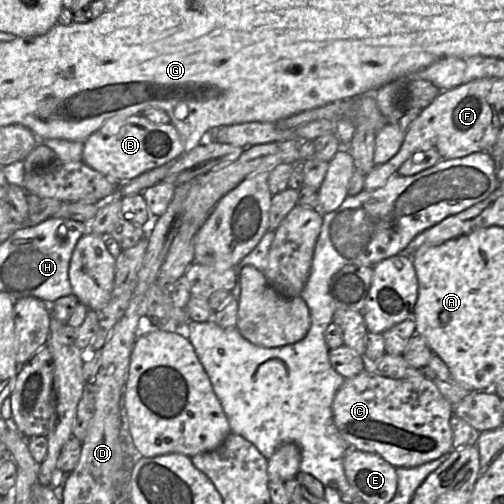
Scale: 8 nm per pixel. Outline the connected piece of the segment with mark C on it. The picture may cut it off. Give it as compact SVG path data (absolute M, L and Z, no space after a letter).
M368 366L358 375L345 378L335 394L332 411L334 423L351 449L377 454L395 468L419 466L448 454L453 449L450 419L454 415L454 405L424 374L393 379L382 376Z

